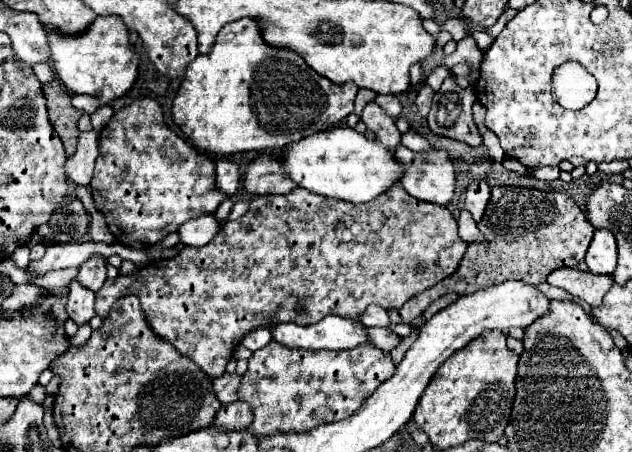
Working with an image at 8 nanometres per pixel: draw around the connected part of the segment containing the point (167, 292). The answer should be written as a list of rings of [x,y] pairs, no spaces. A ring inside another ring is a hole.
[[[399,183],[385,195],[379,195],[379,199],[361,205],[295,187],[287,195],[255,197],[243,217],[225,221],[219,235],[203,247],[183,247],[177,257],[149,261],[131,275],[107,279],[95,293],[95,309],[97,315],[105,319],[115,299],[127,293],[137,295],[151,329],[215,379],[225,373],[225,365],[235,347],[253,329],[275,327],[279,323],[311,325],[327,315],[359,321],[361,311],[371,303],[399,311],[413,295],[451,275],[465,249],[467,243],[457,235],[453,213],[443,205],[411,197]],[[297,299],[305,301],[303,315],[295,313]]]

